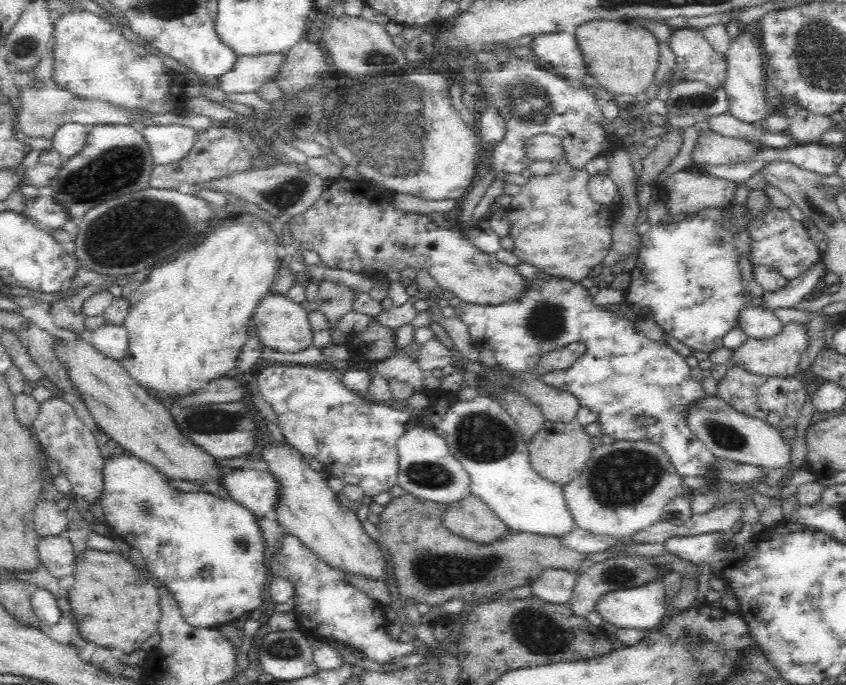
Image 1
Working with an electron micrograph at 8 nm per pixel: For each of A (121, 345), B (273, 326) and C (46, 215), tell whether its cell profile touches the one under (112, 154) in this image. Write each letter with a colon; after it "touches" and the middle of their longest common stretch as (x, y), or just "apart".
A: apart
B: apart
C: touches (60, 205)

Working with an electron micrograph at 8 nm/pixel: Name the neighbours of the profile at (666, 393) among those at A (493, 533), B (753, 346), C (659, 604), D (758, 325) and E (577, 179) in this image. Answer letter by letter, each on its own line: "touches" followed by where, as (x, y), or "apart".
A: apart
B: apart
C: apart
D: apart
E: touches (564, 277)

